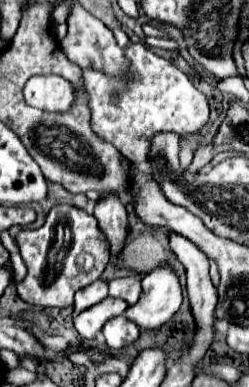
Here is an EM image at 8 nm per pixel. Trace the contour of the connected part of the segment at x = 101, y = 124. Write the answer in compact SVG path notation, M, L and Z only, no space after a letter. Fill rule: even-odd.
M131 44L125 48L125 56L131 60L131 68L125 78L109 78L97 70L83 70L93 114L91 126L95 134L111 142L127 160L145 164L149 150L147 140L153 134L177 132L179 136L185 136L197 132L209 122L209 104L173 62L155 56L147 46ZM115 90L119 90L117 104L111 100Z

